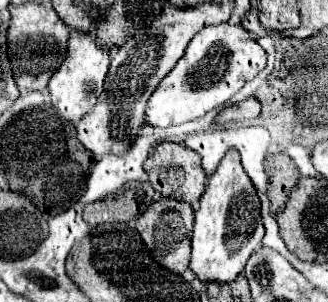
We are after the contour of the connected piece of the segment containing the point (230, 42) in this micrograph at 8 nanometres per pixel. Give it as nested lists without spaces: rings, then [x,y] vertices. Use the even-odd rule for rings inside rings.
[[[220,23],[206,27],[188,43],[182,59],[154,89],[146,105],[144,125],[170,127],[198,119],[218,105],[230,101],[244,87],[244,83],[254,79],[256,73],[264,69],[264,65],[266,51],[254,39],[250,39],[240,25]]]

